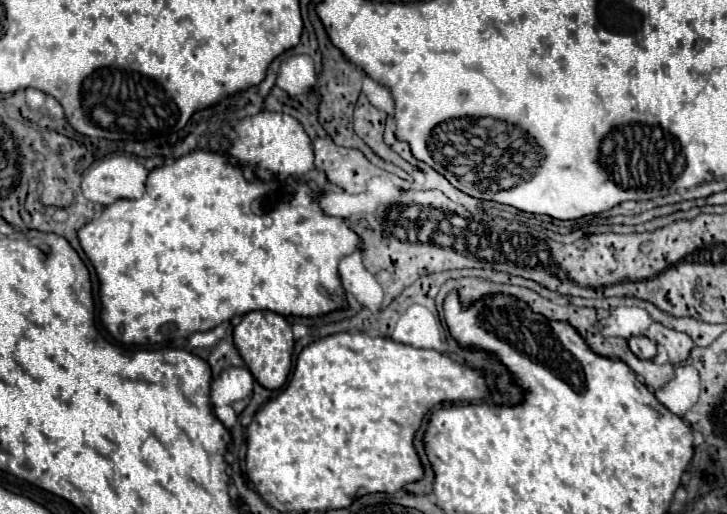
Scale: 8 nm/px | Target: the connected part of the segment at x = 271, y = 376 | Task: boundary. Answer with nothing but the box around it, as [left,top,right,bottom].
[233,311,293,389]

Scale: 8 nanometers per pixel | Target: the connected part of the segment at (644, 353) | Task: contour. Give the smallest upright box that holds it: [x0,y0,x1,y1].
[629,335,657,359]

